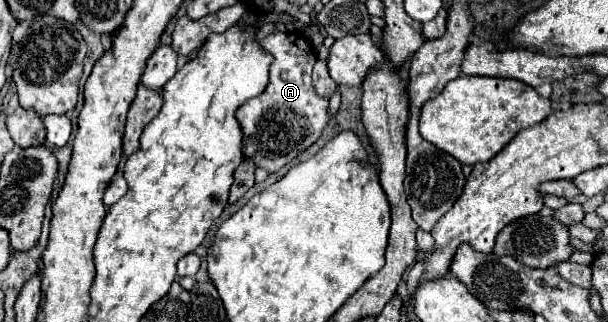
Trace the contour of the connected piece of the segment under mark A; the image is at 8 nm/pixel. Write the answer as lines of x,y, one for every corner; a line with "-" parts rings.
299,30
273,32
271,36
261,40
261,46
275,58
269,72
269,88
261,96
247,100
237,110
237,120
245,132
243,154
247,158
253,158
255,166
277,172
321,136
325,124
329,122
329,100
319,98
313,90
311,72
317,56
313,44
305,34
301,34

